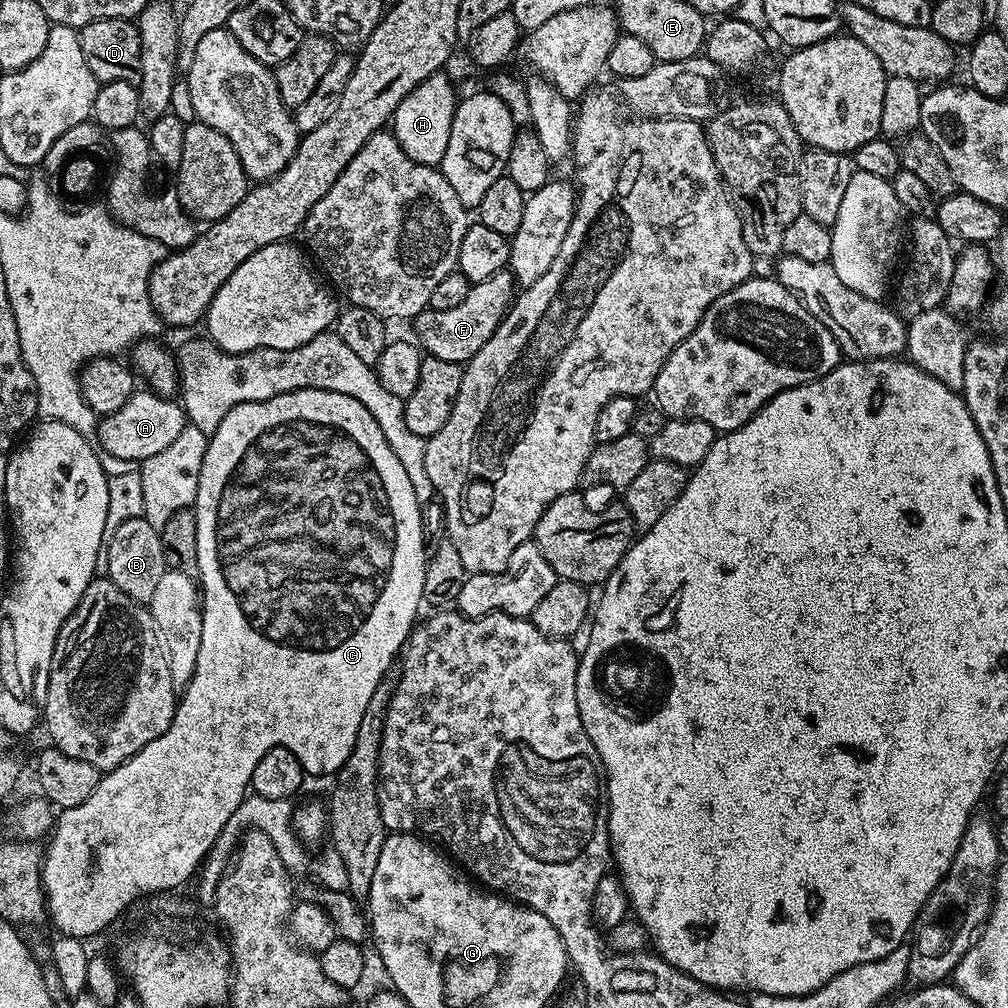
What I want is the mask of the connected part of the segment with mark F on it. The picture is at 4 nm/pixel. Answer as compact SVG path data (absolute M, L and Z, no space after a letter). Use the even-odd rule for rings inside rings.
M511 271L495 272L490 274L490 278L473 284L465 300L458 306L453 306L451 310L419 312L414 318L417 336L415 339L419 347L429 356L446 358L446 362L463 365L471 360L474 354L478 354L478 350L482 350L482 346L486 346L486 342L490 342L490 338L503 322L505 314L512 307L512 288L514 289L514 281Z

